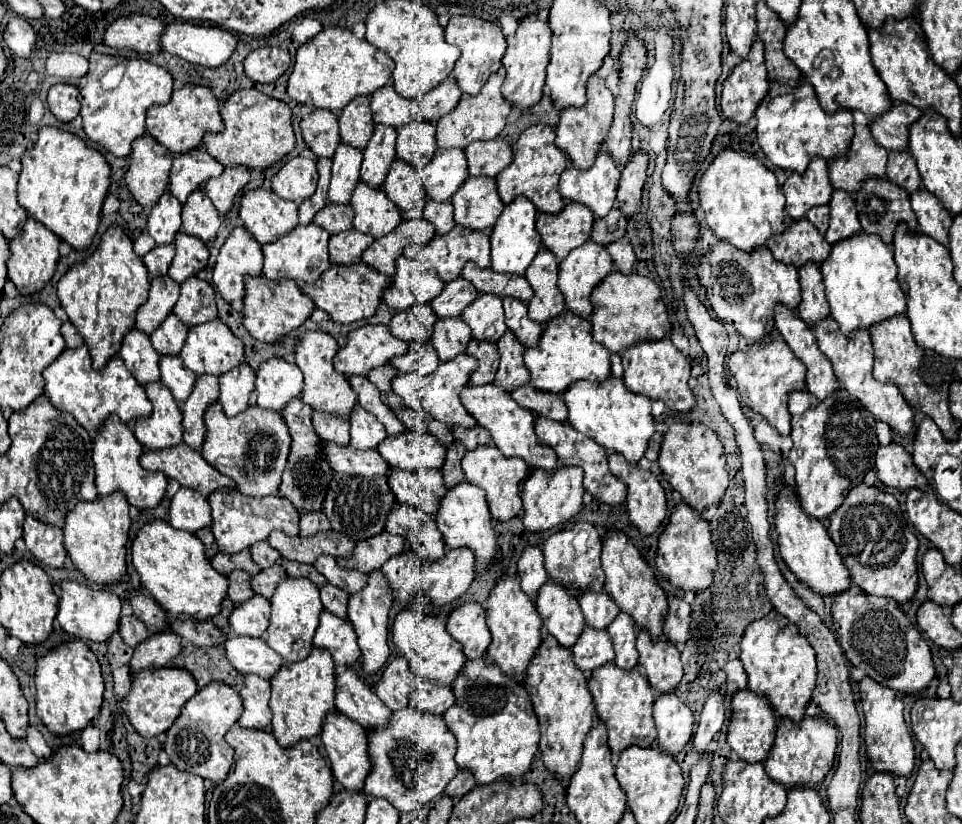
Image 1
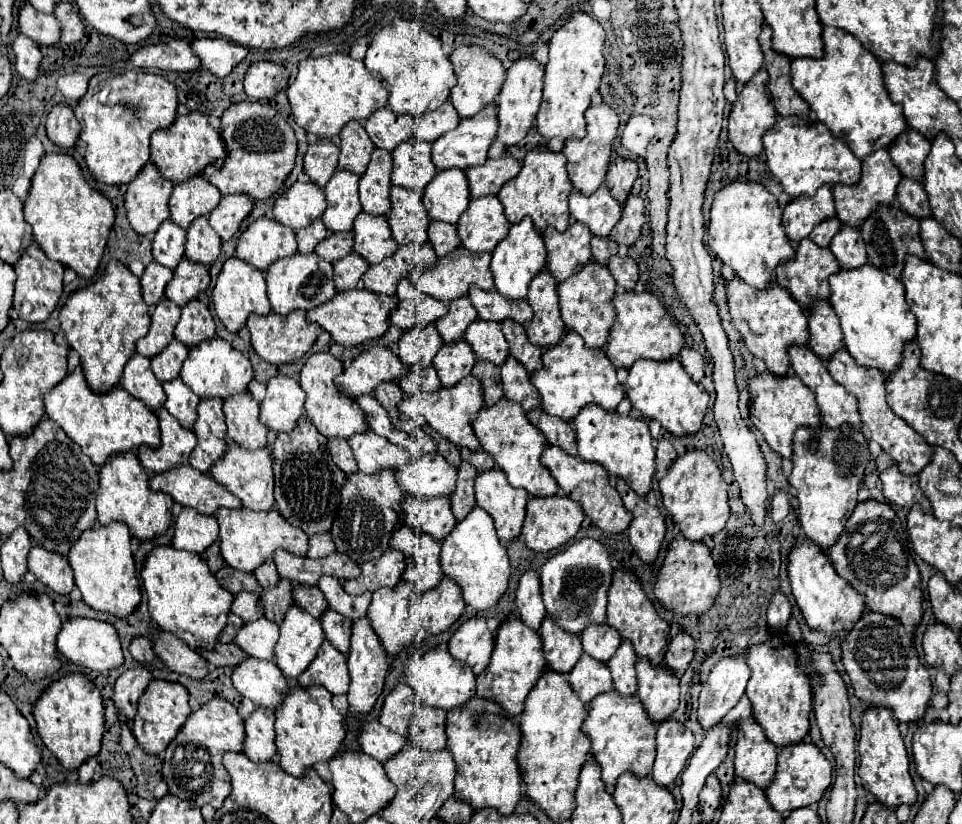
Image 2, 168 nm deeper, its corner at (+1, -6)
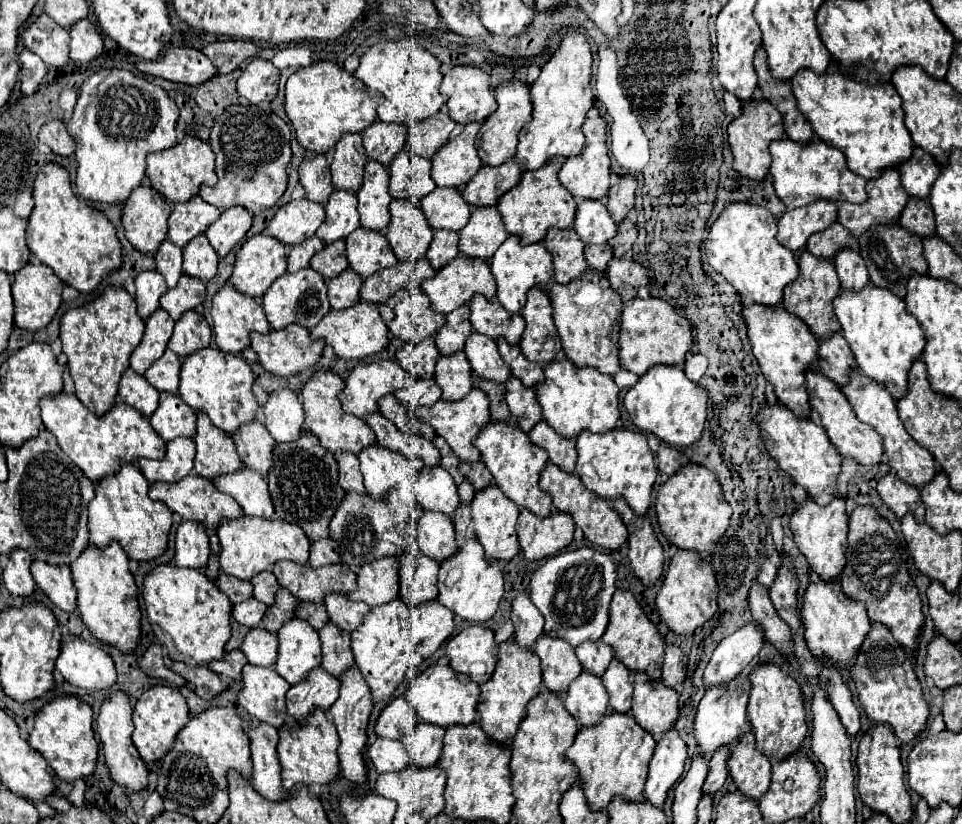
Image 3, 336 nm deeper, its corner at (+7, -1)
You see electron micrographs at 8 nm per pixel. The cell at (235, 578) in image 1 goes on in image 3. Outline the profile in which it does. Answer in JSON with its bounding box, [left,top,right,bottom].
[232,598,266,628]

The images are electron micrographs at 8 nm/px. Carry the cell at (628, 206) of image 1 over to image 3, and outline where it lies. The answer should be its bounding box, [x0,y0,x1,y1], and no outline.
[608,218,638,258]

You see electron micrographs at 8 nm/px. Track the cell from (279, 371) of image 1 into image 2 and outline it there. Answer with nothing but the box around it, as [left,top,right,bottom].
[260,375,306,431]

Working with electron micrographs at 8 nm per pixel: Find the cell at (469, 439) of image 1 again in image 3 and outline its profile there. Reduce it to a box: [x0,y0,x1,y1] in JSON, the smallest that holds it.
[460,462,492,490]

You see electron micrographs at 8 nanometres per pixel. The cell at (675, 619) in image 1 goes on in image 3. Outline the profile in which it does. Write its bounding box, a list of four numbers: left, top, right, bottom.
[662,646,688,688]

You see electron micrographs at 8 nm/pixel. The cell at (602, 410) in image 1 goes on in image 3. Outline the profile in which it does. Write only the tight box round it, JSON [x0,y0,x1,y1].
[576,428,658,516]

